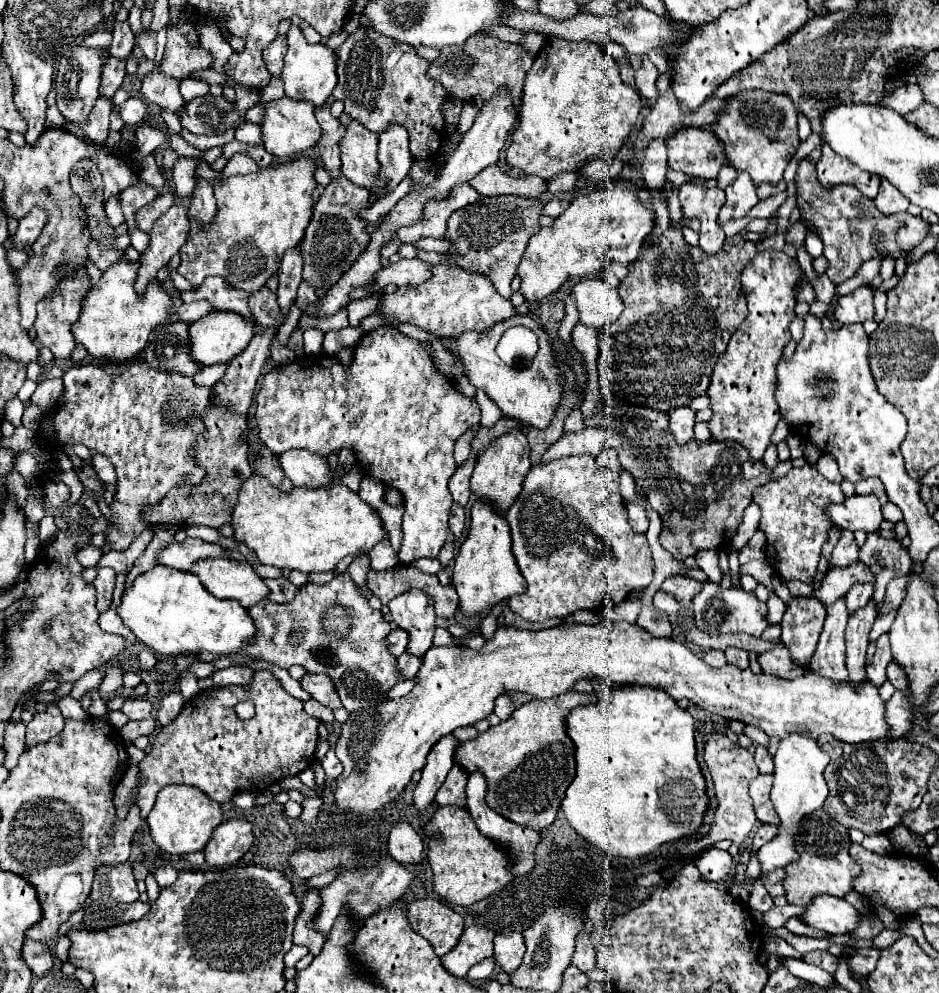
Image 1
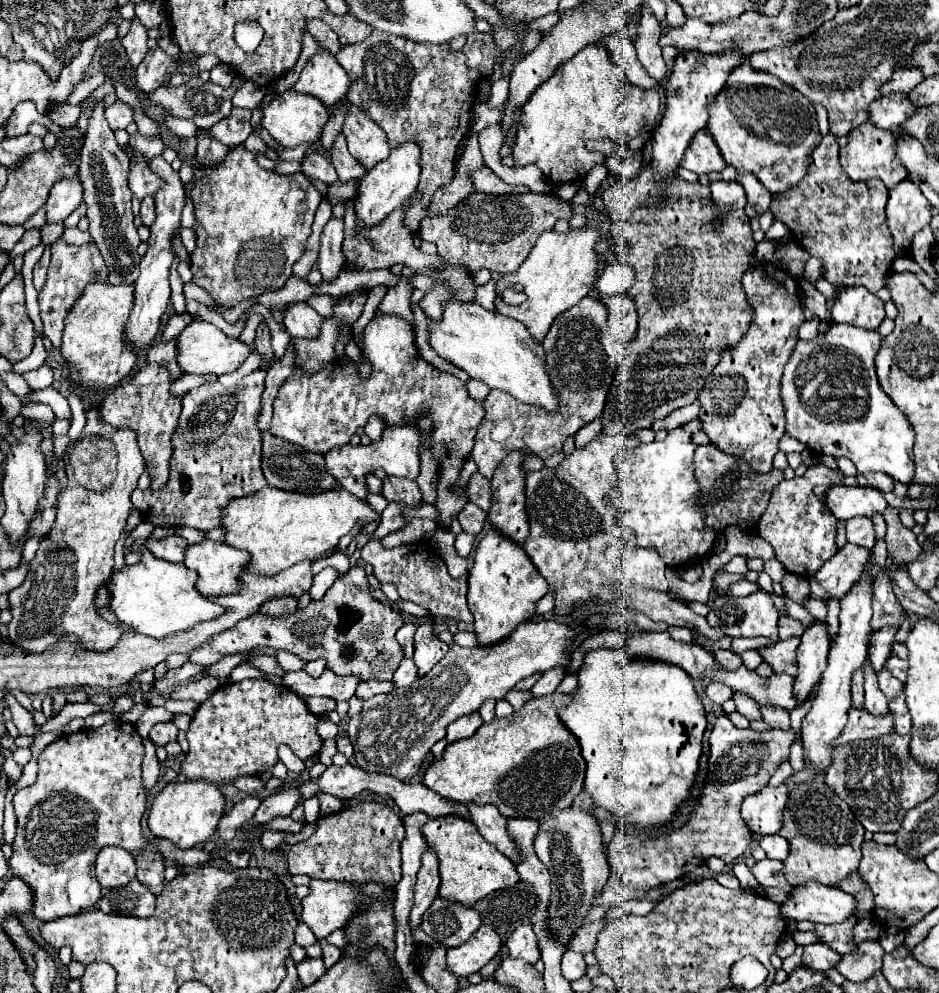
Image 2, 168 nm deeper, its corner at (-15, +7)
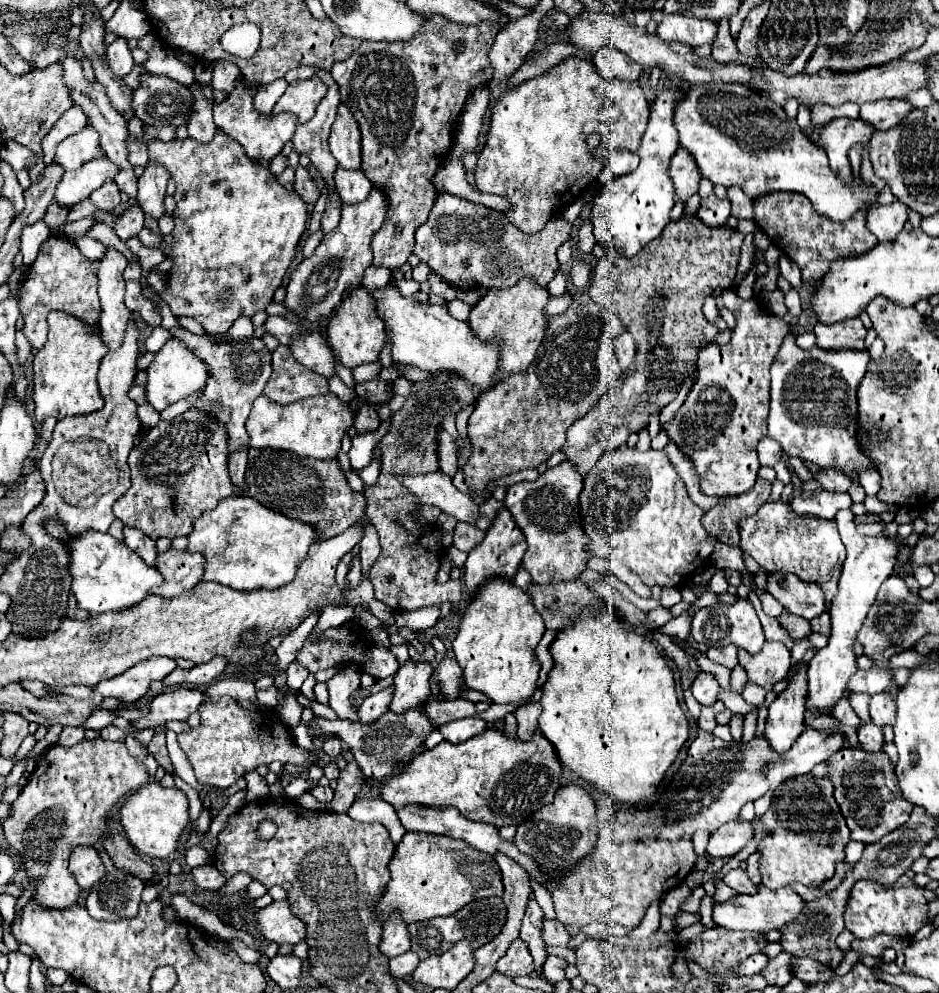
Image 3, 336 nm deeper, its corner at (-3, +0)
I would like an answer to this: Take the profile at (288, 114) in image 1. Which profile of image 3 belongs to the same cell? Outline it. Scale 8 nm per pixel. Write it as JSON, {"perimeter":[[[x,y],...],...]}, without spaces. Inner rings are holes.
{"perimeter":[[[246,80],[240,81],[235,89],[223,102],[213,104],[213,120],[219,130],[235,138],[243,148],[249,158],[265,158],[271,160],[275,158],[281,148],[293,138],[295,128],[297,128],[297,118],[295,114],[279,112],[279,114],[261,114],[253,106],[253,96],[257,85]]]}

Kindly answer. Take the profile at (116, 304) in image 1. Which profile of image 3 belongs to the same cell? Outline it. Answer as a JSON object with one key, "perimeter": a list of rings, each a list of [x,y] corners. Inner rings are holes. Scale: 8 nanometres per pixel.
{"perimeter":[[[59,310],[51,312],[47,320],[49,340],[33,358],[33,400],[37,424],[43,424],[47,416],[61,420],[65,416],[89,414],[105,404],[97,384],[97,370],[101,358],[107,354],[107,344],[103,342],[99,324],[87,324],[81,318]]]}

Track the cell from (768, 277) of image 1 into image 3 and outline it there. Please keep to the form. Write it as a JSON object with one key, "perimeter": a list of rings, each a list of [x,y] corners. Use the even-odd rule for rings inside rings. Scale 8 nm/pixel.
{"perimeter":[[[727,288],[721,292],[721,300],[727,310],[735,316],[735,328],[729,344],[707,344],[699,352],[697,362],[697,380],[687,394],[687,400],[677,410],[675,418],[665,424],[665,432],[671,442],[675,442],[693,462],[697,474],[701,478],[701,490],[711,496],[727,496],[727,494],[743,494],[753,488],[759,470],[757,444],[767,436],[767,412],[769,412],[769,366],[779,352],[783,338],[791,332],[789,324],[767,312],[763,302],[755,296],[741,298],[737,290]]]}

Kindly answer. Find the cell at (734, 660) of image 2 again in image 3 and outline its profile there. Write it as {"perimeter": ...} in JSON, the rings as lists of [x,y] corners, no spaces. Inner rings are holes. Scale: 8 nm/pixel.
{"perimeter":[[[699,672],[699,676],[695,678],[691,690],[693,690],[693,696],[695,696],[695,700],[697,700],[699,704],[711,706],[711,704],[715,702],[717,692],[719,692],[719,682],[717,682],[717,678],[715,678],[713,674],[709,674],[709,672]]]}

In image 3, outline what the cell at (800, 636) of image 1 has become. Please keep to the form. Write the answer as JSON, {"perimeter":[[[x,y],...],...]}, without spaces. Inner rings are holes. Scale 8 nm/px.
{"perimeter":[[[799,660],[787,676],[787,688],[777,694],[769,706],[765,736],[777,752],[787,750],[805,730],[805,694],[807,694],[807,664]]]}

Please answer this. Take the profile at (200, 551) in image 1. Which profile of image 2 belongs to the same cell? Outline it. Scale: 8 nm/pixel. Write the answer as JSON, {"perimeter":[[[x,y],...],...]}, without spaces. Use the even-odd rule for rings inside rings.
{"perimeter":[[[149,535],[145,541],[145,547],[159,559],[165,559],[171,563],[183,563],[187,541],[181,535],[171,535],[163,539],[155,539]]]}

